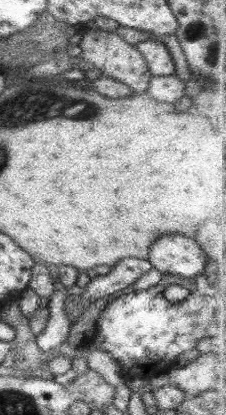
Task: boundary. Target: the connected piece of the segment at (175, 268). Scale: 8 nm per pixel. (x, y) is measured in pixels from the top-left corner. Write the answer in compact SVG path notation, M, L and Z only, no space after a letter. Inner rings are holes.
M162 235L150 245L147 260L161 274L189 278L202 272L208 259L204 250L198 248L194 238Z

